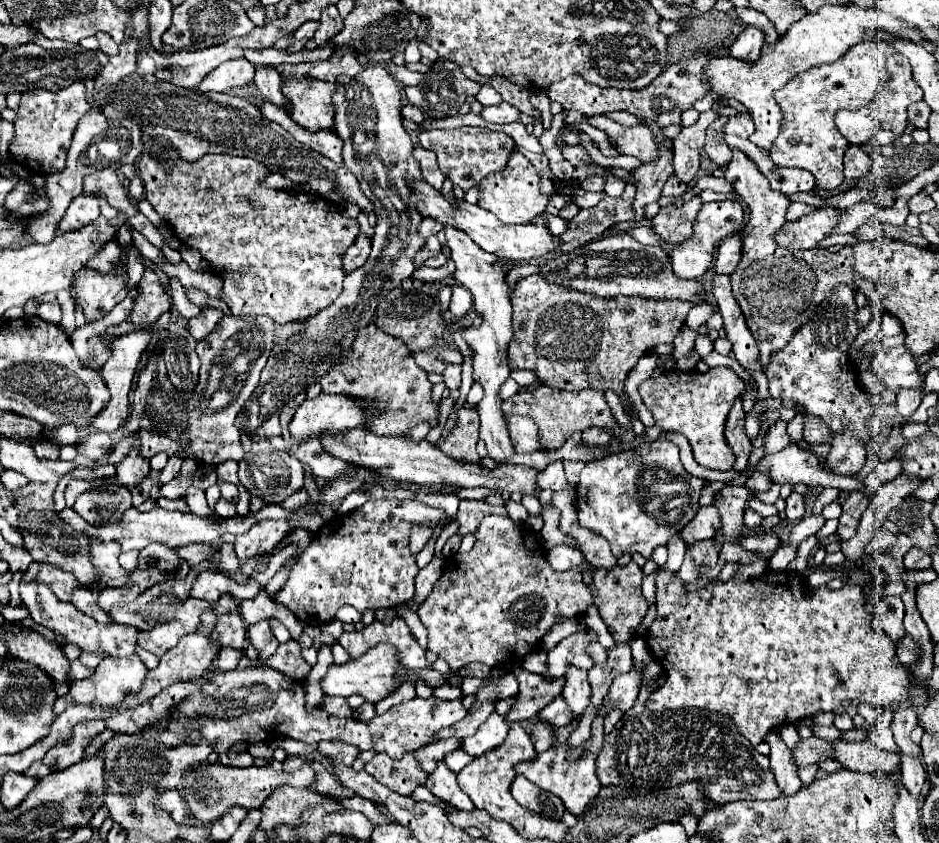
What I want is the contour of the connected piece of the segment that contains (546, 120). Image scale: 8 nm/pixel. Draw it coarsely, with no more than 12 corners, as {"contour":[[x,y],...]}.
{"contour":[[544,91],[530,93],[530,102],[550,127],[550,99]]}

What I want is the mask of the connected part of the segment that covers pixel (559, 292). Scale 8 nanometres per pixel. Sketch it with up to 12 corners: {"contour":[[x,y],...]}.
{"contour":[[509,287],[509,367],[613,389],[693,303]]}

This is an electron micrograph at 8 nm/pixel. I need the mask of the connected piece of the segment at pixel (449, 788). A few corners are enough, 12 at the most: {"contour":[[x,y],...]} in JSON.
{"contour":[[437,763],[425,787],[435,797],[471,811],[473,801],[461,791],[455,773]]}

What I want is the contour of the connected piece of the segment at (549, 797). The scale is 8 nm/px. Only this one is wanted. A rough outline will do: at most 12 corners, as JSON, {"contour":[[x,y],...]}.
{"contour":[[517,775],[513,799],[525,809],[561,819],[565,805],[549,791]]}

